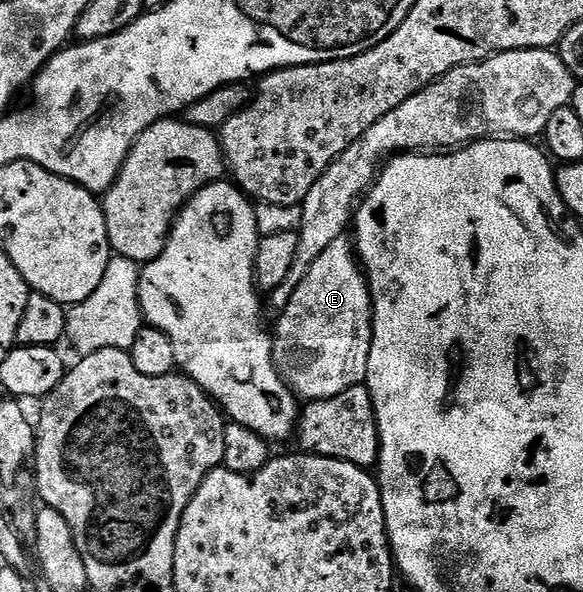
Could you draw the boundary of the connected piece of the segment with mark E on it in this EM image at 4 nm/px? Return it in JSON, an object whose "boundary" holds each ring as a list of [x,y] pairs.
{"boundary":[[[342,237],[331,241],[331,245],[327,245],[327,249],[323,249],[323,253],[319,253],[319,257],[315,257],[315,265],[311,265],[311,273],[307,273],[305,280],[299,284],[299,289],[292,293],[285,311],[276,316],[277,328],[272,328],[271,331],[273,363],[276,365],[283,382],[287,383],[290,389],[305,401],[330,399],[347,389],[362,386],[367,377],[367,361],[371,357],[371,341],[373,340],[373,299],[369,296],[369,280],[363,274],[363,268],[355,254],[354,244],[350,240],[348,243],[347,240],[348,238]]]}

